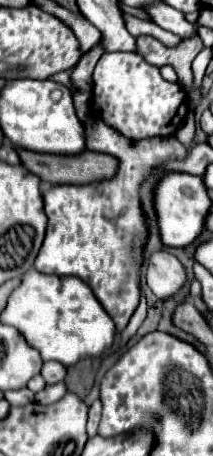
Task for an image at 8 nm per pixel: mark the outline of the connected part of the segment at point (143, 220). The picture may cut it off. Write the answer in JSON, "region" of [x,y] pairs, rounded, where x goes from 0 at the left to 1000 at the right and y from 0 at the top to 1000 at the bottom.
{"region":[[[577,298],[568,325],[624,325],[624,342],[587,338],[559,351],[568,386],[465,404],[239,408],[202,425],[230,487],[202,539],[164,566],[164,588],[192,601],[371,605],[408,618],[549,711],[549,728],[596,715],[662,654],[653,601],[671,583],[671,548],[700,526],[690,474],[653,430],[662,404],[690,386],[728,382],[756,360],[850,351],[878,338],[869,320],[850,320],[822,298],[653,309]]]}

